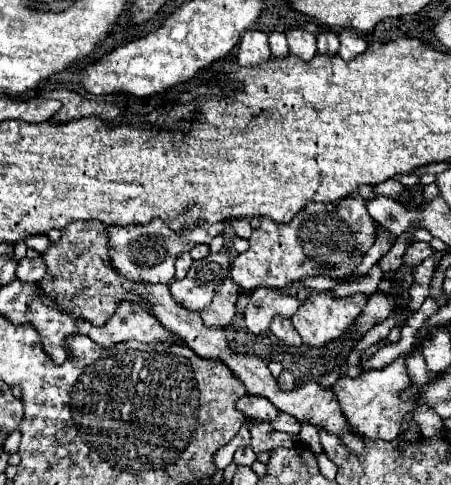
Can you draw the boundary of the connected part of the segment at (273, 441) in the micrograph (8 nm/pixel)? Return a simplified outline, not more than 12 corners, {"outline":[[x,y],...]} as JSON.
{"outline":[[270,423],[250,427],[256,453],[292,447],[300,441],[290,433],[272,429]]}

